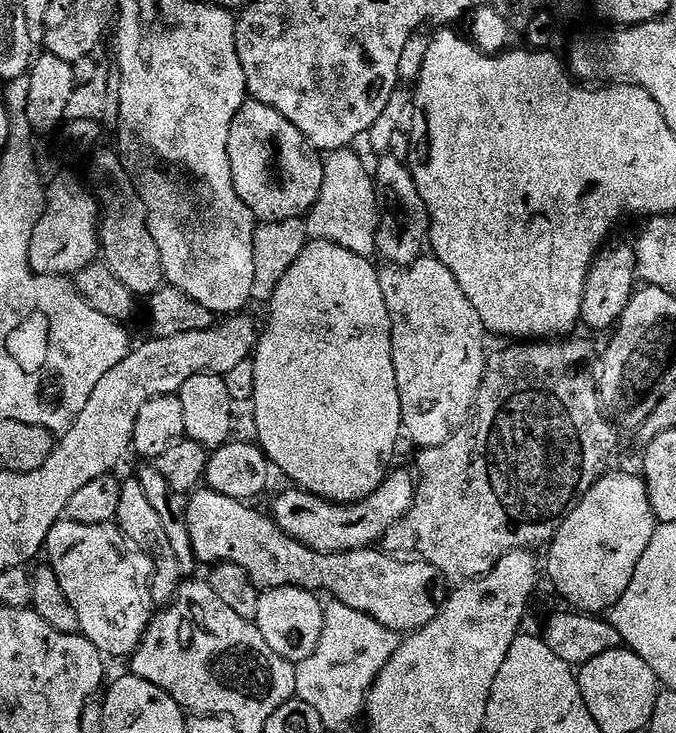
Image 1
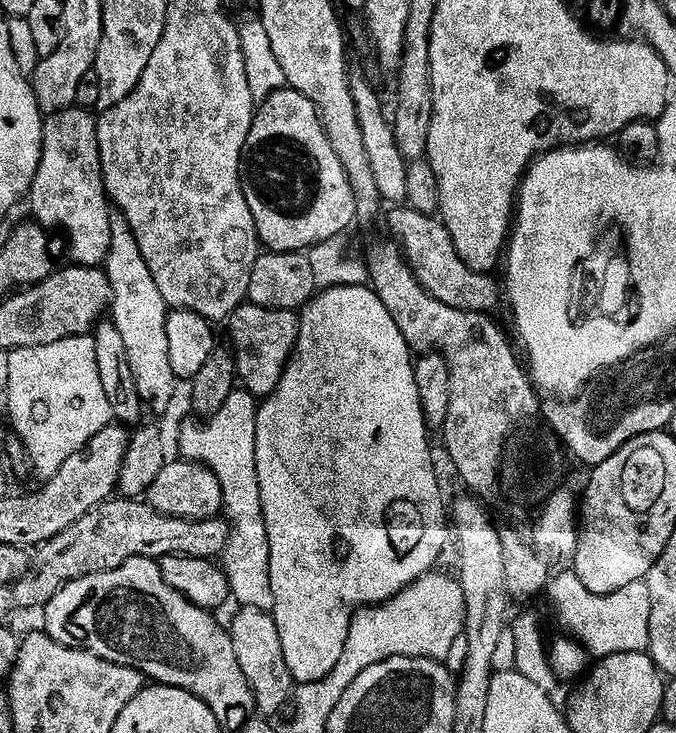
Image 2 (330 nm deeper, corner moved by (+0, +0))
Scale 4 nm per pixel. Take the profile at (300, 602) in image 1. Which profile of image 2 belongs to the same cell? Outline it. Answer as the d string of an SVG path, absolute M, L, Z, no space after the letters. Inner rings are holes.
M362 284L358 286L342 286L341 288L325 288L304 305L302 311L299 313L299 318L300 333L296 339L296 349L292 352L286 370L282 374L282 382L278 382L274 394L267 396L263 403L259 405L256 414L256 465L258 466L258 486L262 490L262 514L266 518L266 538L270 538L271 613L272 617L276 619L276 625L278 626L278 638L282 638L282 654L286 658L286 666L290 670L292 679L297 685L316 684L318 681L327 678L330 674L330 670L334 670L334 666L338 666L338 658L342 658L342 650L346 650L346 638L350 634L350 622L353 616L362 608L373 608L375 604L385 604L387 600L394 598L402 590L409 588L415 580L433 571L433 569L439 565L436 563L439 562L440 555L444 552L444 547L446 547L447 544L449 547L450 544L450 516L446 511L446 500L444 504L444 496L440 493L440 480L436 477L436 464L432 461L432 448L428 445L430 429L427 422L424 421L422 402L418 398L418 382L416 381L414 353L412 349L409 348L406 338L402 338L402 330L398 330L394 318L390 318L390 310L386 310L386 306L382 306L382 298L378 298L378 294L373 292L371 287Z

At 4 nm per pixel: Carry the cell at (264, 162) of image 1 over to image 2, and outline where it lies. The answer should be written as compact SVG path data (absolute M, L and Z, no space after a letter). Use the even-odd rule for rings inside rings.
M287 86L270 94L255 109L250 134L244 143L240 184L244 187L246 206L250 206L250 214L254 214L261 245L269 252L307 253L315 244L344 236L347 228L358 220L350 178L338 154L334 154L334 146L330 146L330 138L326 138L314 102Z

